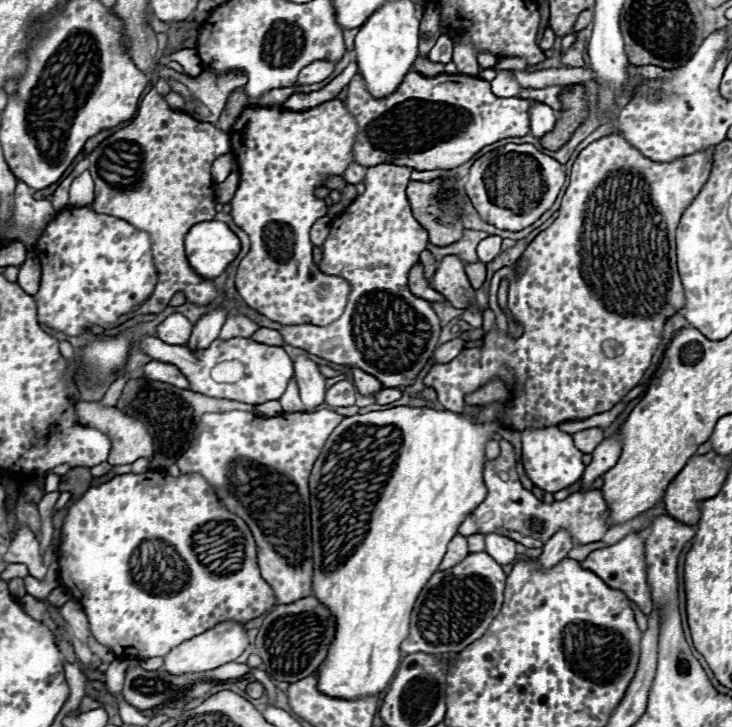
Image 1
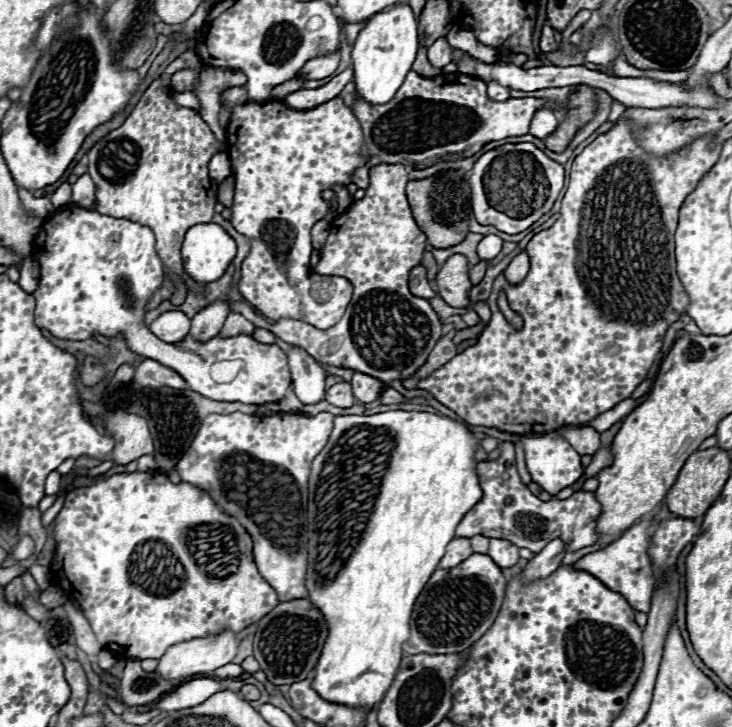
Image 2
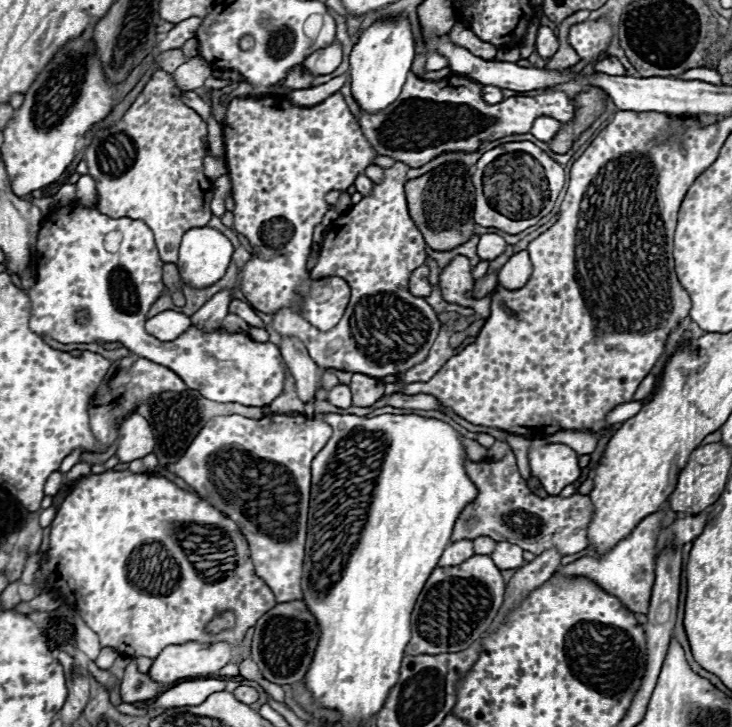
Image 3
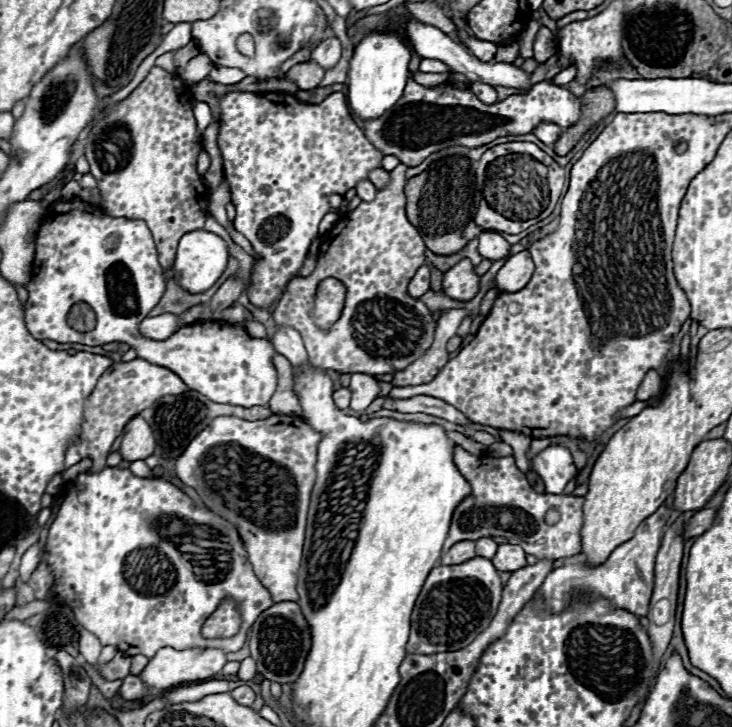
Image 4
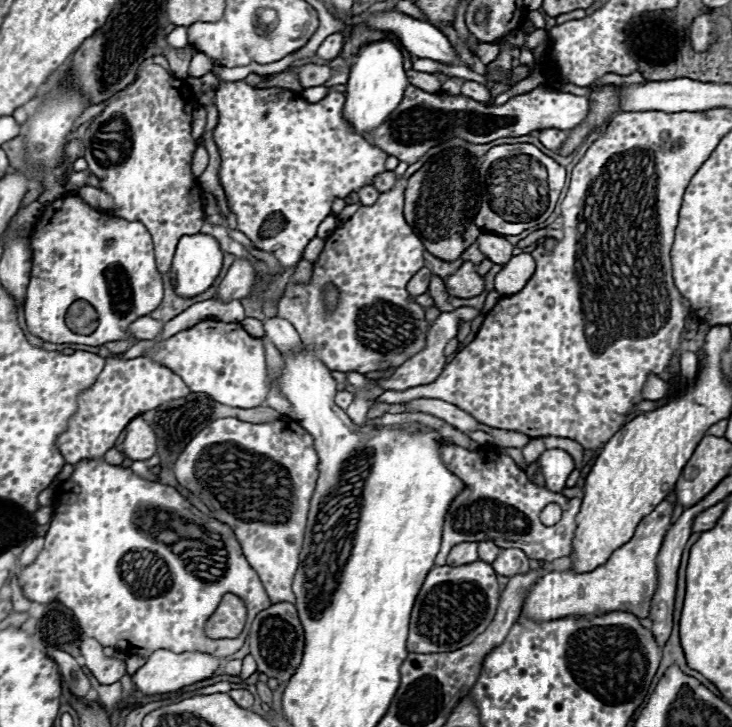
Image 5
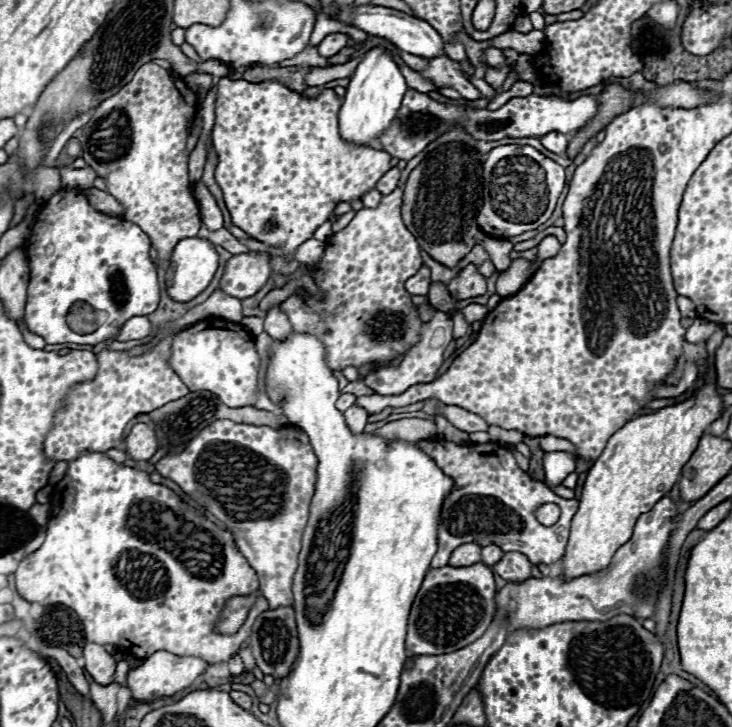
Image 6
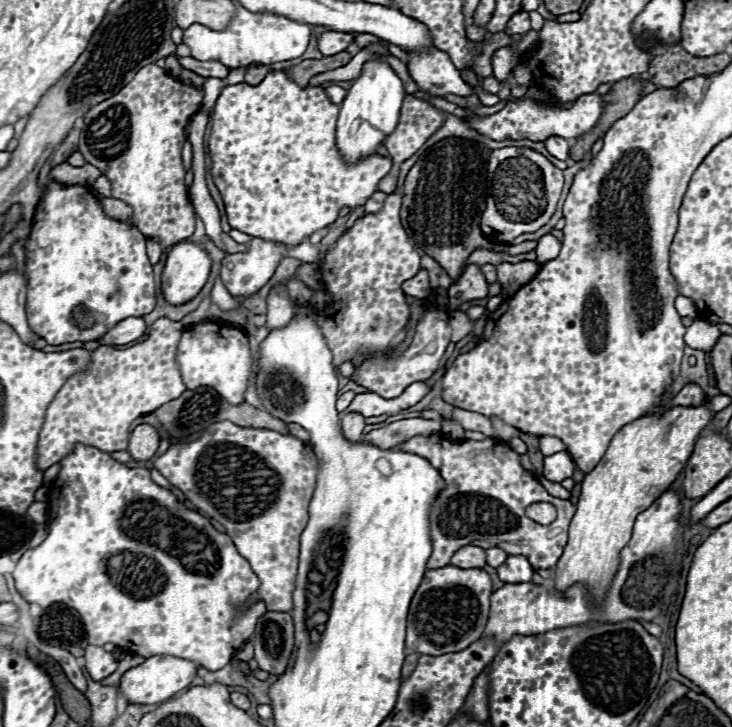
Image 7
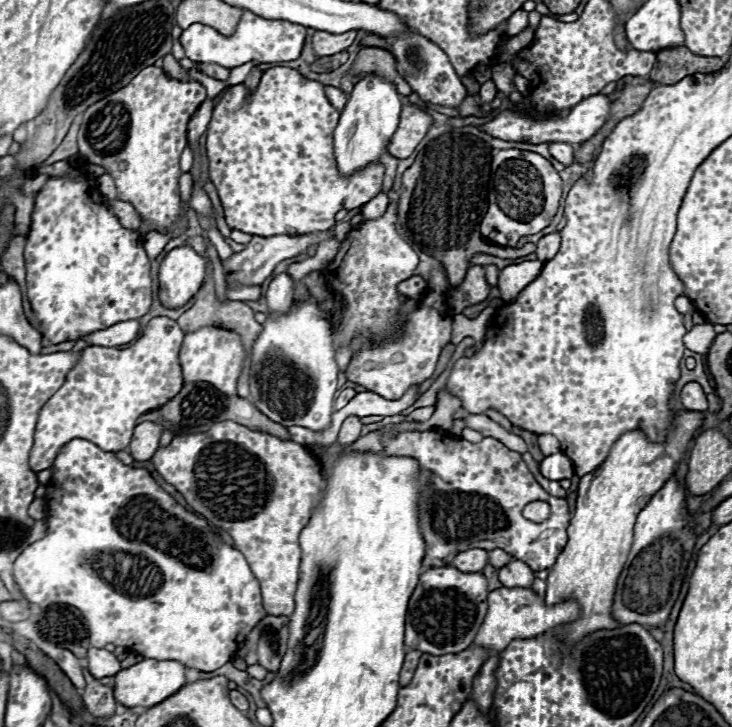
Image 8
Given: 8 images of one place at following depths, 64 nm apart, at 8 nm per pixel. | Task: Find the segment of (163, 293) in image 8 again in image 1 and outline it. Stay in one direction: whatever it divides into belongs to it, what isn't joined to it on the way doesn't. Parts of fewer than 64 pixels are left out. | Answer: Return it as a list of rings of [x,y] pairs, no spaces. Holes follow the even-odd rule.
[[[222,220],[194,224],[184,242],[188,262],[202,278],[220,276],[240,252],[238,236]]]

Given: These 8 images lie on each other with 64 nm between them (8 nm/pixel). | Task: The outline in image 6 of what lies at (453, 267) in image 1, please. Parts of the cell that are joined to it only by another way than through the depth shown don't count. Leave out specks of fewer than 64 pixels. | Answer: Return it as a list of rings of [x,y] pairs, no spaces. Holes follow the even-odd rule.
[[[468,264],[466,268],[462,268],[458,272],[456,278],[452,278],[448,282],[448,290],[450,290],[452,298],[456,298],[456,300],[482,296],[482,294],[486,294],[486,278],[482,274],[478,274],[474,264]]]

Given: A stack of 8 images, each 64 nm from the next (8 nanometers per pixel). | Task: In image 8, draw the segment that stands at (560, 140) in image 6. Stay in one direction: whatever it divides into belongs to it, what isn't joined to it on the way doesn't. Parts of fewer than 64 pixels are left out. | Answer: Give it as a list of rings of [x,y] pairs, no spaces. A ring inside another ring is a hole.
[[[548,142],[548,148],[550,148],[550,154],[552,154],[558,162],[562,162],[562,164],[566,164],[566,166],[570,166],[570,164],[574,162],[572,146],[570,146],[570,144],[566,144],[566,142]]]

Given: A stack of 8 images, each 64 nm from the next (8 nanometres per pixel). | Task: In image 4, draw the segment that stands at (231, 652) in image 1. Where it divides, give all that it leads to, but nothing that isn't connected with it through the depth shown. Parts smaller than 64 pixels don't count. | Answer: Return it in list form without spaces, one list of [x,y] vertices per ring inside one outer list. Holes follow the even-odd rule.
[[[166,646],[156,652],[156,656],[148,662],[140,678],[150,688],[172,690],[186,682],[196,682],[196,680],[206,680],[216,676],[226,662],[228,660],[224,650],[200,652],[200,648],[174,650]]]

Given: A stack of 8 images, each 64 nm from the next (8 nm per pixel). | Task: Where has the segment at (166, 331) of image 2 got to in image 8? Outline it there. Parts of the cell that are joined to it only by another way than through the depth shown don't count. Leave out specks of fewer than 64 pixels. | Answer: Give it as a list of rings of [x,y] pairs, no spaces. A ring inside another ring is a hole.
[[[126,320],[118,322],[106,330],[90,334],[86,340],[94,346],[120,346],[132,342],[140,332],[140,322],[138,320]]]

